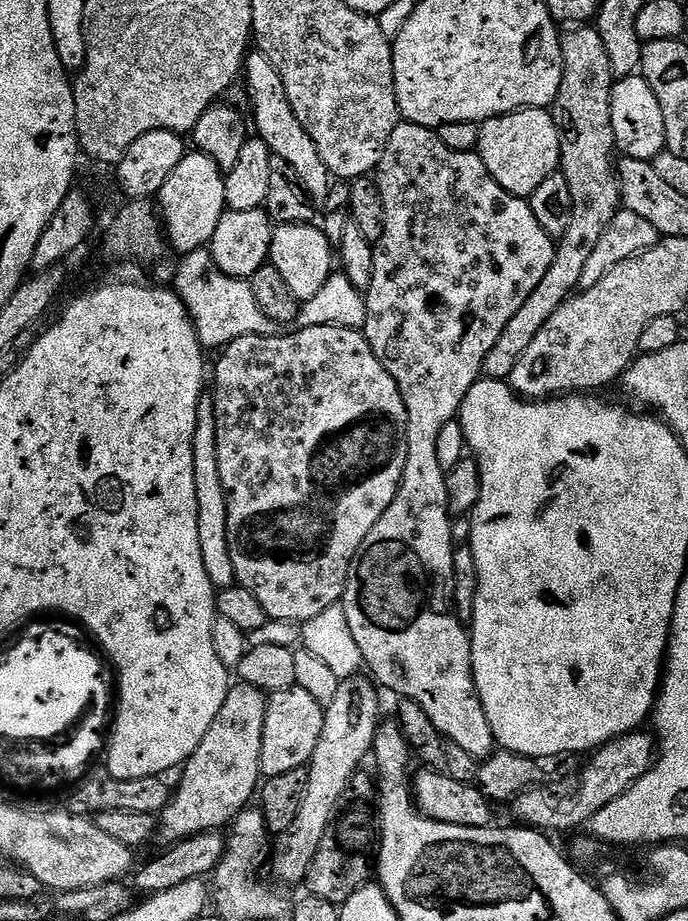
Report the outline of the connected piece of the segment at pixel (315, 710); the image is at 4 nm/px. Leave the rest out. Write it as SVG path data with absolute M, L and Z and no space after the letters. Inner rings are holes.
M297 687L278 690L268 696L266 722L262 726L261 777L277 776L286 774L286 770L308 767L318 747L318 738L322 738L324 709L325 705L319 704L309 692Z

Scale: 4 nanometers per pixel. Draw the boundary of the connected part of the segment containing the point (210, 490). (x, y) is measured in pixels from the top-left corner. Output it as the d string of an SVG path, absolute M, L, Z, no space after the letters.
M204 398L200 401L198 422L194 434L194 482L198 494L198 542L202 542L202 562L206 565L206 574L210 582L218 590L231 588L236 584L234 562L230 562L230 546L226 538L226 494L222 490L222 478L218 478L218 446L216 445L216 423L211 399Z

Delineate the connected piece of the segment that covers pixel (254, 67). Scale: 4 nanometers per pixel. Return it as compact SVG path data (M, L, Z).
M259 50L249 51L242 73L242 84L248 87L248 100L252 103L250 120L254 125L255 135L271 150L273 156L282 158L294 170L298 182L306 190L306 194L314 202L322 202L328 197L330 173L326 162L318 154L318 146L314 146L314 138L306 134L302 122L294 115L294 106L290 106L290 98L286 98L286 86L282 86L282 74L274 70L270 58Z

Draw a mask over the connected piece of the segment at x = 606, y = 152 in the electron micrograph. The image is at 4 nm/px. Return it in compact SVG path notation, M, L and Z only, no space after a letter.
M591 23L567 25L560 32L560 49L562 50L562 86L558 86L556 100L550 109L554 118L554 126L560 135L560 167L558 171L566 178L566 183L570 185L570 199L574 201L574 210L570 217L570 227L566 234L562 234L555 241L556 253L554 262L550 262L550 270L546 270L542 282L538 282L538 287L534 289L534 294L522 302L522 310L510 318L506 330L502 330L502 338L494 342L494 350L486 354L483 375L489 380L507 381L509 374L518 366L518 358L526 354L526 346L534 342L534 337L538 335L538 330L550 322L550 314L562 306L569 296L573 295L580 288L582 270L589 260L590 254L594 254L594 246L598 246L598 238L606 234L610 222L621 211L620 202L620 178L616 175L617 156L616 139L614 138L614 126L610 122L610 94L614 77L610 70L610 58L606 58L606 46L602 43L602 34Z

